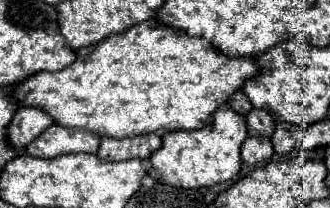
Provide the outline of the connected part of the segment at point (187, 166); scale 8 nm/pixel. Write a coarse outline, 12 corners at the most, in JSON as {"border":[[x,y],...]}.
{"border":[[217,108],[199,130],[165,132],[159,182],[203,188],[241,170],[243,116]]}

